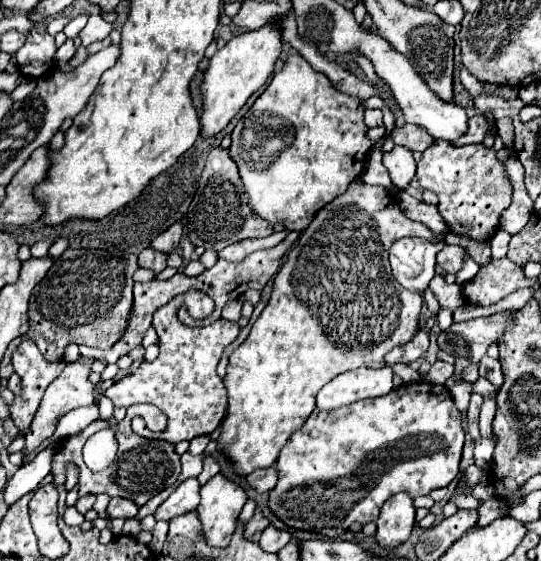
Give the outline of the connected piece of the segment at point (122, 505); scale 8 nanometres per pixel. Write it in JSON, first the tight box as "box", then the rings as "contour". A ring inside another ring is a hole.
{"box":[108,497,138,519],"contour":[[[114,497],[108,505],[108,517],[114,519],[114,517],[120,517],[120,519],[130,519],[130,517],[136,517],[138,513],[138,505],[130,499],[124,499],[124,497]]]}

